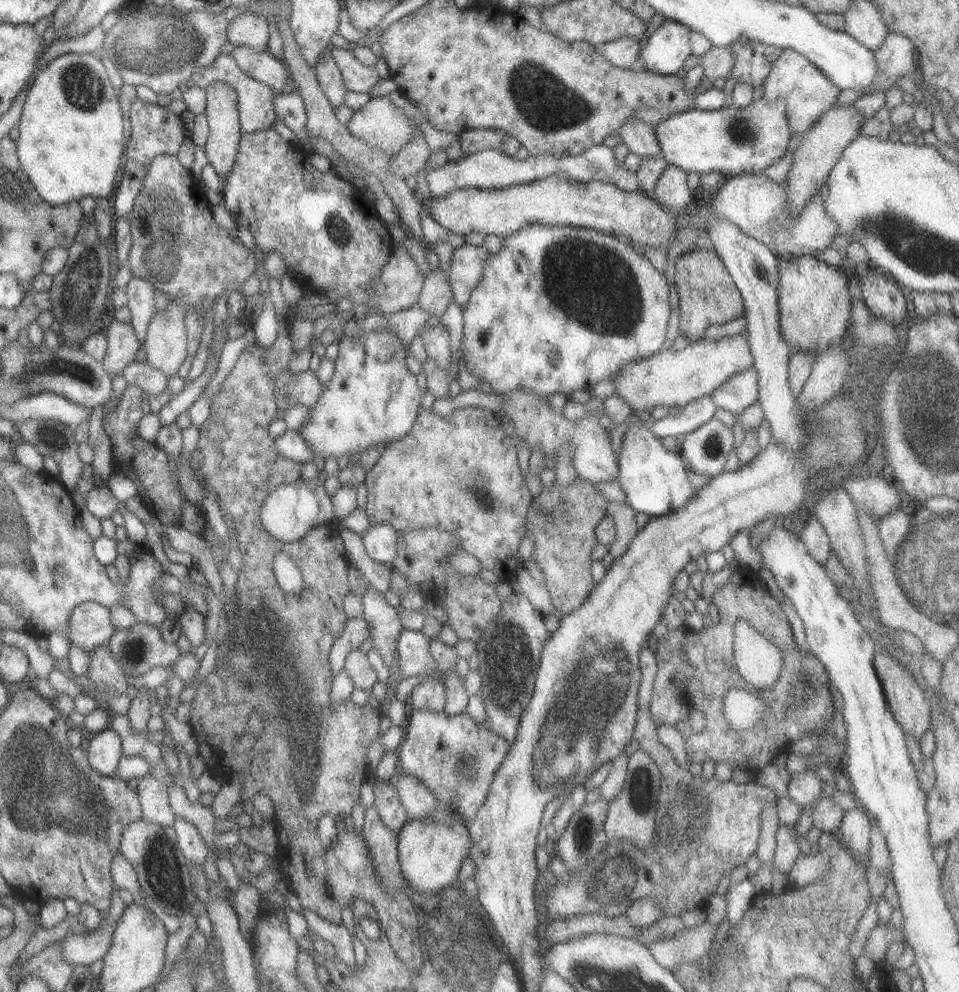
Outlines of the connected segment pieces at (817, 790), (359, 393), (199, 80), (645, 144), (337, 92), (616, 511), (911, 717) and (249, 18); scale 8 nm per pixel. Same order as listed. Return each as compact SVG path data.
M810 768L793 774L787 784L787 798L797 806L804 807L822 796L824 783Z
M388 330L340 337L337 357L332 362L334 371L331 378L323 385L315 404L309 408L306 424L295 430L303 437L308 446L307 450L313 452L316 462L320 463L329 458L339 460L343 455L351 457L355 453L361 455L368 446L376 445L381 449L387 441L407 434L420 409L420 400L423 396L423 392L416 385L416 377L404 366L404 356L407 354L409 354L407 346L400 344L400 340Z
M220 54L211 62L209 66L197 68L188 75L193 81L194 86L205 89L214 82L222 82L235 91L236 104L238 111L238 124L240 125L241 134L252 134L259 130L267 130L271 128L271 122L275 120L273 115L272 98L274 92L265 84L261 84L252 78L249 78L229 55Z
M627 118L627 122L617 130L616 135L627 147L628 152L638 157L659 155L659 149L653 128L643 124L639 118Z
M325 49L315 62L314 75L331 108L344 106L343 94L346 93L341 73L330 56L330 50Z
M607 502L604 517L609 516L613 520L614 528L614 540L606 546L611 558L619 558L623 552L627 551L627 545L639 532L635 515L636 513L627 504Z
M881 648L875 649L873 666L879 677L883 696L893 718L898 721L901 730L906 736L913 736L919 742L925 731L931 728L929 705L921 687L917 686L912 676L896 661L893 653Z
M244 13L235 17L227 29L227 42L233 47L247 47L255 52L266 52L268 46L268 21L259 14Z

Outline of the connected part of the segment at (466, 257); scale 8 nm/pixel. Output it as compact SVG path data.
M464 244L453 249L453 257L449 269L446 270L452 302L461 307L466 305L470 292L479 282L487 258L489 252L484 247Z

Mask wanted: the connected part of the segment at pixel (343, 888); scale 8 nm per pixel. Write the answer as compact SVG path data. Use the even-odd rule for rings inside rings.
M287 320L278 321L279 327L271 346L265 348L253 342L240 352L233 367L221 381L219 392L210 405L209 416L199 425L195 453L189 454L190 470L194 473L197 485L201 487L202 495L211 492L216 503L225 511L227 519L231 521L237 547L242 556L242 565L236 574L237 581L234 586L232 628L235 634L226 633L227 638L216 639L218 657L215 659L213 670L195 686L195 694L188 704L190 709L185 726L194 733L197 756L202 758L208 771L236 774L243 768L247 770L249 766L254 777L263 778L264 791L274 794L273 823L278 839L272 859L286 881L287 888L297 897L300 906L315 912L319 918L325 919L329 924L339 925L341 924L339 912L342 908L346 906L349 908L351 902L369 903L376 912L378 918L376 924L385 934L393 954L407 967L409 973L417 974L423 965L423 956L419 950L420 940L415 910L406 895L386 892L378 886L364 842L359 832L355 832L351 826L351 806L358 801L358 788L361 786L361 781L366 778L365 755L379 730L380 714L369 704L357 706L349 700L337 703L330 709L332 672L328 654L333 641L342 633L343 624L346 623L342 601L349 592L347 583L349 562L341 548L341 540L337 532L333 534L333 530L326 525L322 524L307 530L298 542L281 544L265 533L259 521L261 504L266 504L266 497L273 489L284 483L299 483L302 480L301 465L279 456L275 450L274 439L267 433L269 422L277 418L276 415L280 412L280 401L275 393L277 390L274 385L275 378L279 372L287 370L288 360L294 351L288 339L290 335L287 324L289 324ZM277 552L285 552L300 567L301 580L305 587L301 592L283 594L277 588L271 570L273 556ZM225 672L232 672L233 676L242 678L246 683L244 685L234 683L229 676L225 676ZM249 714L255 714L260 718L261 731L258 738L255 738L247 727ZM323 814L328 814L335 821L337 836L335 843L332 842L330 846L321 845L315 835L316 823ZM315 856L320 856L325 863L325 876L319 881L309 864Z

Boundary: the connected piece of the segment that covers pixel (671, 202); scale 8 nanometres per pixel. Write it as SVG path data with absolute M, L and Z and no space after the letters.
M666 165L655 183L650 197L666 211L677 212L689 202L692 190L685 183L686 172Z

